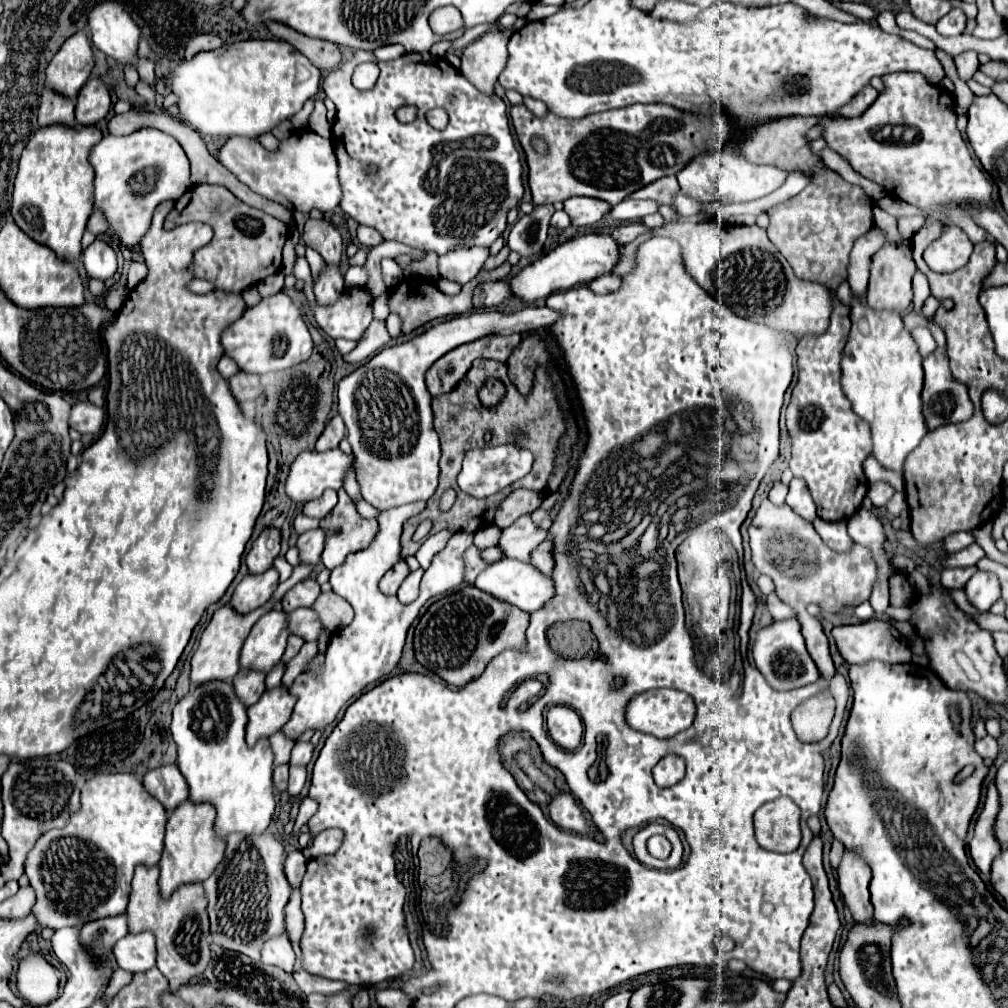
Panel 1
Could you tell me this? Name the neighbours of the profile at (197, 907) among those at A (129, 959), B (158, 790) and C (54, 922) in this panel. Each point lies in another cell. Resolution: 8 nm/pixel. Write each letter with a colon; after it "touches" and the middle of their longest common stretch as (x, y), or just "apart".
A: touches (155, 941)
B: apart
C: touches (132, 879)

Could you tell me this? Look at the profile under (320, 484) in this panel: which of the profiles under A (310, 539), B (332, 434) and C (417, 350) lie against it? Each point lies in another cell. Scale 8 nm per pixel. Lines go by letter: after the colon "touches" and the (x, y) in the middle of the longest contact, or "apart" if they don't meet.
A: apart
B: touches (326, 449)
C: touches (355, 462)

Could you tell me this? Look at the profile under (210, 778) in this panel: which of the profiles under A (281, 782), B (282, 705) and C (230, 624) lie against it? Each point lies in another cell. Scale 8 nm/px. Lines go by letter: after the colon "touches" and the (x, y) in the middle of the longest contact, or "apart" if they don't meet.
A: touches (272, 780)
B: touches (245, 731)
C: touches (213, 680)

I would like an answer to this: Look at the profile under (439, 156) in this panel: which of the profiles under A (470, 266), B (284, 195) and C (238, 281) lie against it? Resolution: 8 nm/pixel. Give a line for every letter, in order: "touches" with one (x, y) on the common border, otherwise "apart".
A: touches (464, 247)
B: touches (338, 172)
C: apart

